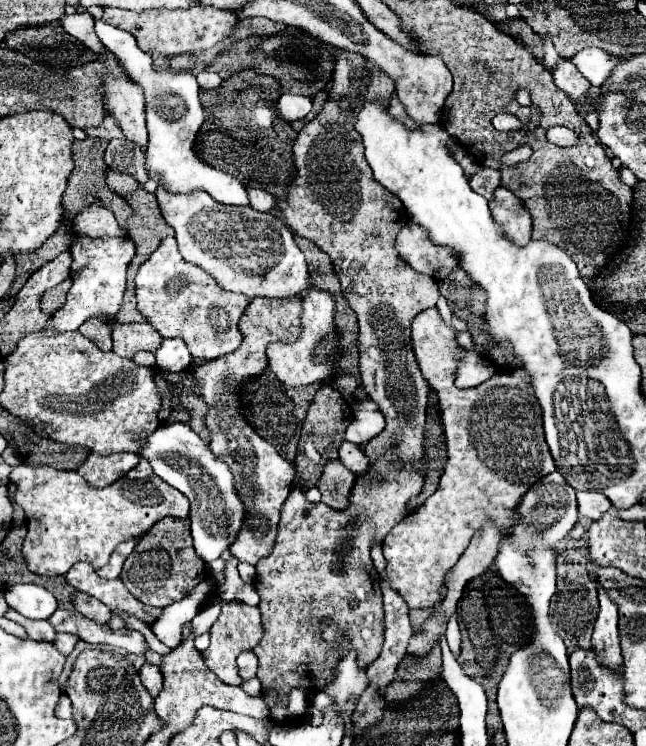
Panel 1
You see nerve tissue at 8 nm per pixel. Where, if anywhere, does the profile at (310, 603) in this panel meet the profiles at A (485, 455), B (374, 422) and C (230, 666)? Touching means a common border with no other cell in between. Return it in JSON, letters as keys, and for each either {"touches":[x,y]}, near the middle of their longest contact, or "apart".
{"A":{"touches":[413,350]},"B":{"touches":[381,430]},"C":{"touches":[262,628]}}

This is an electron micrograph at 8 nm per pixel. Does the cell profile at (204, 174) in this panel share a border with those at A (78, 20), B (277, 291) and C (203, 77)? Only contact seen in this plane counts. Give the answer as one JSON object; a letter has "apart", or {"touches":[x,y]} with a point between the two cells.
{"A":{"touches":[101,41]},"B":{"touches":[203,191]},"C":{"touches":[197,82]}}

